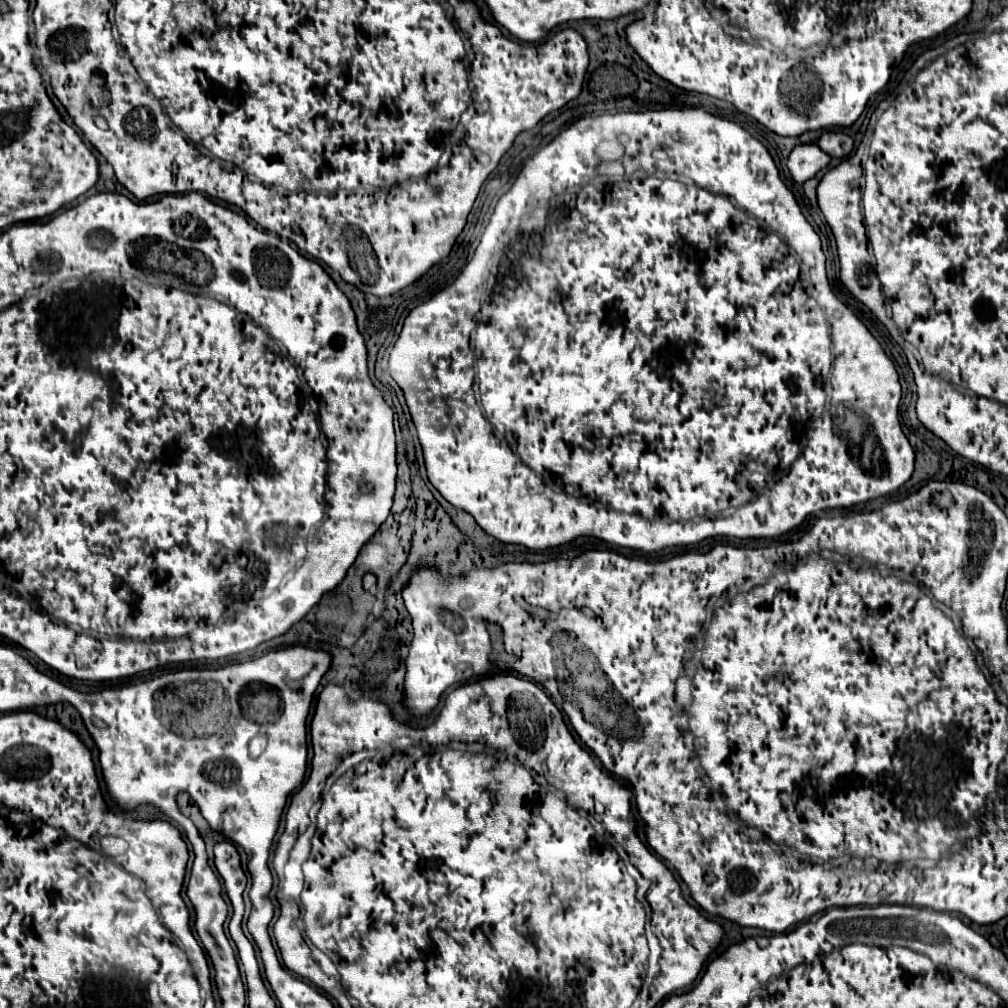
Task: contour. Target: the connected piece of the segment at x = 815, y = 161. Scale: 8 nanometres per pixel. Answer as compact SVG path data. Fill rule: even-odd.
M801 144L801 146L793 148L787 168L789 168L793 180L797 184L803 184L805 180L813 178L819 170L823 170L829 164L829 160L831 158L827 154L823 154L817 144Z

